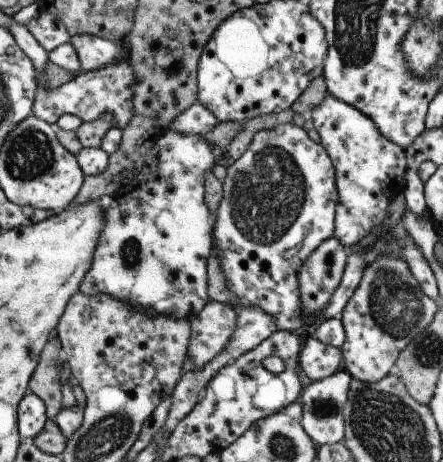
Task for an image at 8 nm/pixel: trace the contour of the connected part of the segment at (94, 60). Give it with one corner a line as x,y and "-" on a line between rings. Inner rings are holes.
73,35
70,43
77,51
82,71
100,69
119,59
127,59
123,44
95,35

